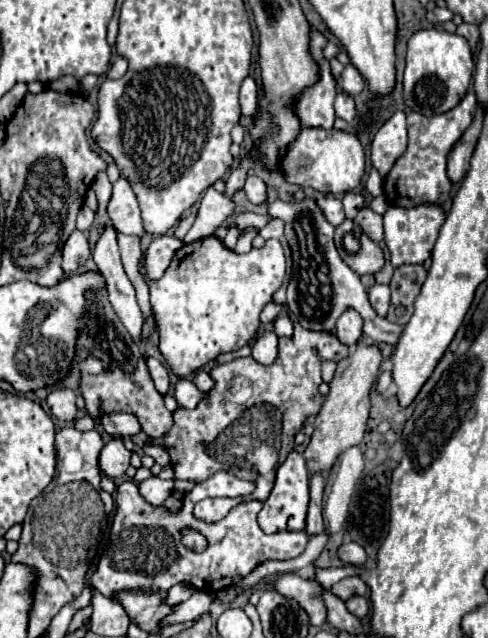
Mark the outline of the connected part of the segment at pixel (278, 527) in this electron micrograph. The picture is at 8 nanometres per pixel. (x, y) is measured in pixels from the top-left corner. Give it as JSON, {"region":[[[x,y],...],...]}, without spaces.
{"region":[[[294,449],[288,453],[286,461],[280,463],[274,489],[272,489],[270,497],[264,501],[262,511],[258,513],[258,523],[264,533],[278,533],[278,531],[286,531],[286,529],[288,531],[302,531],[304,529],[308,499],[310,499],[308,497],[308,483],[310,483],[310,475],[308,475],[304,457],[302,457],[302,453],[298,453]]]}

